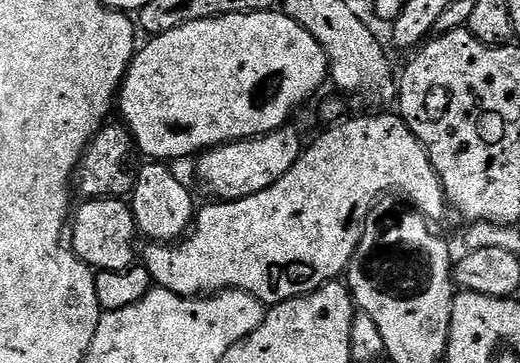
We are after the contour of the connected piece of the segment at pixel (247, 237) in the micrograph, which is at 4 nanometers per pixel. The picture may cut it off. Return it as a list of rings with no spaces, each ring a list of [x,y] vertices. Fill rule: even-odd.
[[[369,112],[366,118],[349,118],[330,125],[313,143],[301,151],[299,160],[271,188],[246,198],[221,200],[217,206],[196,211],[193,225],[180,244],[149,242],[143,250],[143,264],[154,283],[184,298],[212,296],[223,290],[245,290],[263,304],[276,304],[310,294],[327,282],[340,279],[361,239],[365,219],[380,194],[398,190],[414,202],[430,223],[438,224],[450,213],[439,176],[423,143],[407,128],[400,113]]]

